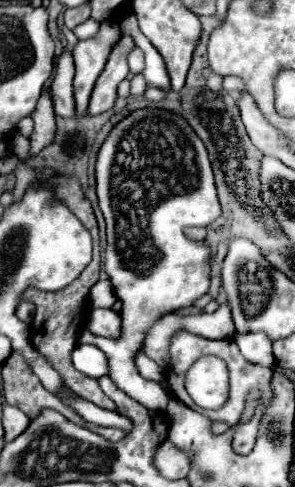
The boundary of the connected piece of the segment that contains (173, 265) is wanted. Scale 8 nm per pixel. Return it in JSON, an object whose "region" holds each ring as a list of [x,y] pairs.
{"region":[[[143,107],[143,109],[137,109],[137,111],[131,111],[129,115],[125,115],[107,135],[107,139],[103,141],[101,149],[99,149],[99,155],[97,155],[97,163],[95,163],[95,179],[97,179],[97,197],[99,197],[99,209],[107,221],[107,249],[105,249],[105,273],[109,275],[109,281],[113,285],[113,291],[117,295],[117,299],[123,303],[121,307],[121,335],[117,339],[103,339],[99,335],[91,335],[89,330],[81,331],[79,335],[79,343],[91,343],[95,347],[99,347],[107,359],[109,359],[109,377],[117,383],[119,389],[123,389],[127,395],[133,395],[135,401],[139,401],[147,409],[155,411],[165,411],[167,409],[167,403],[169,403],[169,397],[165,393],[165,389],[161,387],[160,382],[155,382],[147,379],[143,379],[135,367],[135,357],[137,353],[141,351],[143,347],[143,341],[145,341],[145,335],[149,333],[149,329],[153,327],[153,323],[157,323],[159,317],[167,315],[167,313],[173,313],[173,311],[179,311],[179,309],[185,309],[185,307],[191,307],[201,295],[205,295],[209,291],[209,259],[211,259],[211,251],[207,247],[207,243],[203,241],[193,241],[185,235],[185,229],[187,227],[205,227],[205,225],[211,225],[219,215],[221,215],[221,205],[217,201],[217,191],[215,191],[215,183],[213,183],[213,171],[211,171],[211,163],[209,163],[209,157],[207,157],[207,149],[203,147],[203,141],[195,135],[195,131],[191,129],[191,125],[177,113],[173,111],[165,111],[165,109],[157,109],[157,107]]]}

